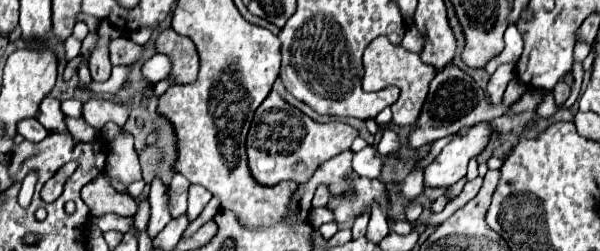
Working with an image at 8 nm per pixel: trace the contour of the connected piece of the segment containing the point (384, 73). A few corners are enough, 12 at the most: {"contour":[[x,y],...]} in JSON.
{"contour":[[385,36],[363,54],[365,92],[397,86],[393,124],[411,126],[435,76]]}

